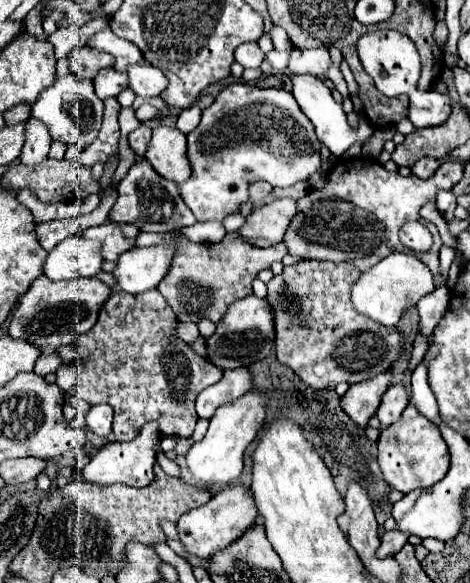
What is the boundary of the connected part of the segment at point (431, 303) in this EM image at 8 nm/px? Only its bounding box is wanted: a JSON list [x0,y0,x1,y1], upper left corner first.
[416,285,448,339]

